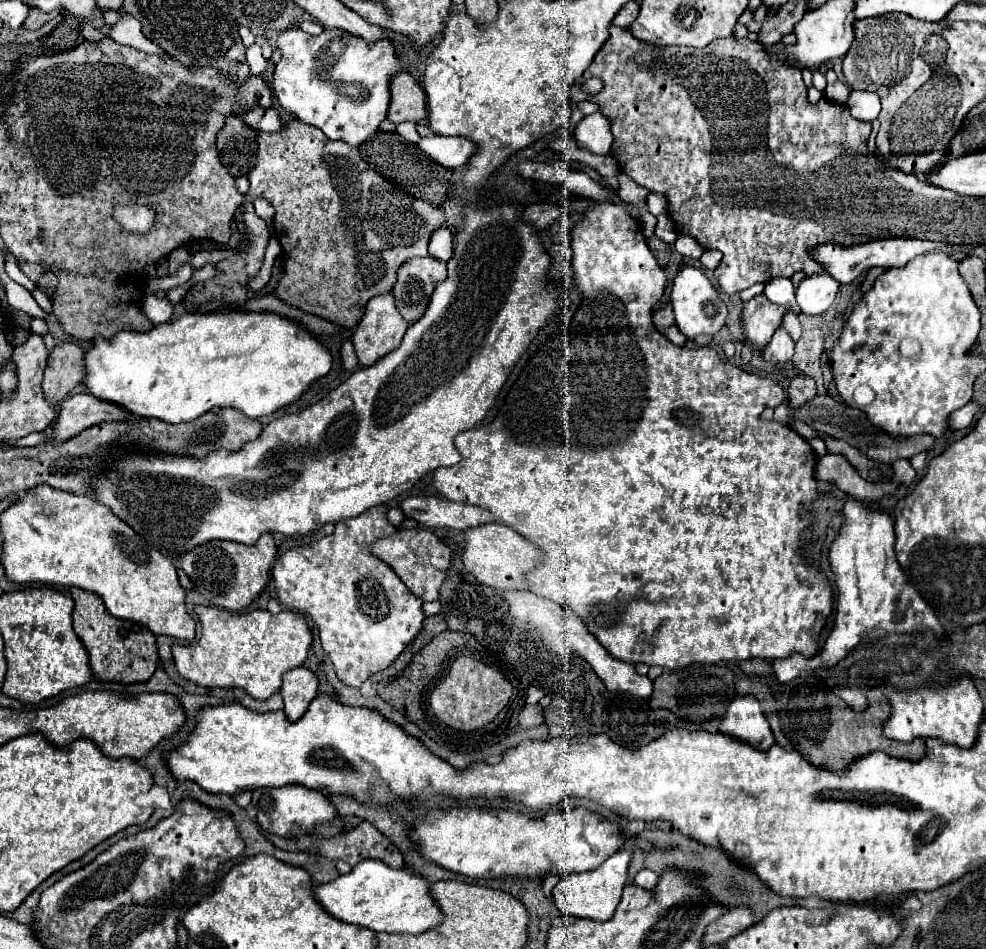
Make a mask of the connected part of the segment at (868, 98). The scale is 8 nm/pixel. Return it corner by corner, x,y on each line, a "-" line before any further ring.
851,91
847,99
847,107
851,115
863,121
873,121
881,111
877,93
867,93
867,91

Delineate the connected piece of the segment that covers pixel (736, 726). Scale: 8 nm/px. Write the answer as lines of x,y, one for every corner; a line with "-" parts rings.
753,695
733,699
719,725
719,731
749,743
759,751
767,751
771,745
775,745
775,735

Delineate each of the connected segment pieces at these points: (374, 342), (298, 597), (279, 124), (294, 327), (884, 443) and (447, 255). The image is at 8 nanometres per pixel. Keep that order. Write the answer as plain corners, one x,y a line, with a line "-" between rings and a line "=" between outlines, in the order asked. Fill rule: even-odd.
393,293
369,299
365,315
351,337
359,363
369,367
399,347
407,327
407,321
399,315
=
373,507
359,515
359,519
347,519
335,525
333,535
313,541
305,547
293,547
277,559
273,567
273,579
279,603
307,615
319,629
323,651
335,665
337,677
351,687
359,687
371,675
389,667
389,663
405,649
405,645
419,633
425,619
421,601
409,593
397,573
371,553
369,541
389,537
395,527
385,517
385,507
=
267,109
261,123
259,123
259,129
267,131
267,133
283,133
283,127
285,125
283,125
283,121
275,109
=
233,311
233,313
187,313
177,321
169,321
163,323
159,327
153,327
149,333
129,333
129,331
121,331
117,335
113,335
109,341
95,337
93,339
93,347
89,349
89,353
85,355
85,377
83,383
87,385
87,389
99,397
99,399
107,399
107,401
115,401
117,405
123,405
129,413
133,415
141,415
141,417
155,417
155,419
163,419
167,423
183,423
183,421
195,421
197,417
201,417
203,413
211,411
211,409
223,409
223,407
231,407
237,409
241,413
245,413
247,417
263,417
269,415
293,401
297,401
307,389
309,385
327,375
331,369
331,353
317,341
313,339
301,325
283,319
279,315
273,313
247,313
247,311
=
817,395
811,401
803,403
797,409
797,417
807,423
809,427
817,429
817,431
825,431
829,435
833,435
835,439
841,439
849,445
853,445
855,449
859,449
865,457
877,461
877,463
891,463
895,459
909,459
921,451
927,451
933,445
933,437
931,435
913,435
913,437
893,437
887,435
883,431
879,431
879,427
875,427
873,423
869,423
867,415
863,415
863,411
855,409
855,407
845,407
841,401
835,401
829,395
=
445,227
435,229
429,239
429,255
441,261
449,261
453,255
453,233

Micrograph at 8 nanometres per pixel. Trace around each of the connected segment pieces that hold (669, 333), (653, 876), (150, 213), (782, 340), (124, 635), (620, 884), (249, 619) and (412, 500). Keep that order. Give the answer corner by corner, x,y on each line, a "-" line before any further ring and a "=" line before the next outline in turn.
667,303
667,305
661,305
661,307
653,313
653,323
655,323
655,327
657,327
671,343
681,345
681,347
687,343
687,337
675,327
673,309
671,309
669,303
=
641,869
637,875
635,875
635,885
643,887
643,889
651,889
655,883
657,883
659,875
655,871
649,871
649,869
=
115,205
113,219
121,223
121,227
129,233
141,235
147,233
155,223
157,211
147,205
=
777,329
769,345
763,349
763,359
773,361
773,363
785,363
793,357
793,347
795,343
789,337
789,333
785,329
=
71,587
71,597
75,601
73,609
73,629
89,651
89,661
95,681
113,681
113,683
145,683
157,669
157,637
135,621
123,621
113,617
103,601
79,587
=
623,847
623,849
615,851
607,861
603,861
597,869
587,871
587,873
571,873
571,875
563,877
553,889
553,899
559,907
559,911
565,915
587,917
587,919
595,919
595,921
611,919
615,915
615,909
619,907
621,891
627,883
629,861
631,861
631,851
=
195,605
193,611
201,621
197,645
175,644
171,651
179,675
201,687
241,687
253,699
265,701
279,691
283,673
303,665
307,659
311,633
307,621
299,613
281,611
279,615
271,615
269,611
259,609
233,613
203,605
=
407,497
399,503
407,519
415,519
427,529
469,529
493,523
493,515
481,507
453,503
443,497

